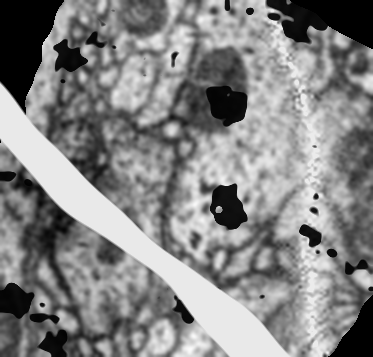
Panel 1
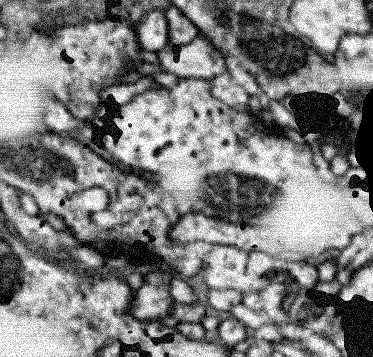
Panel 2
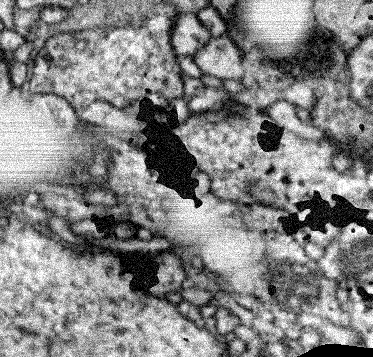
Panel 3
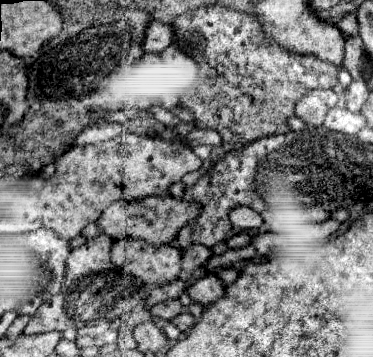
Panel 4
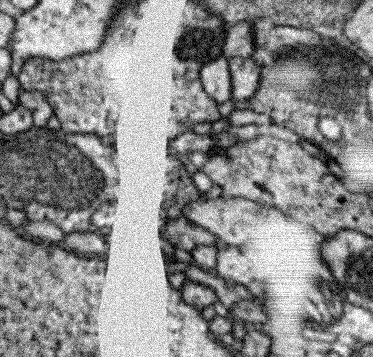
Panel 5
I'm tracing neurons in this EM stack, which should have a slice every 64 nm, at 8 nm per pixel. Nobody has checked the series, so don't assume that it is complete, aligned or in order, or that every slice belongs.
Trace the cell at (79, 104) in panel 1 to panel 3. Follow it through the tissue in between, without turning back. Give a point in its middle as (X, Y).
(201, 298)

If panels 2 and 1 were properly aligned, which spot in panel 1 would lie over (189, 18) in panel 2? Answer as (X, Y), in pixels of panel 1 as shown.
(338, 245)

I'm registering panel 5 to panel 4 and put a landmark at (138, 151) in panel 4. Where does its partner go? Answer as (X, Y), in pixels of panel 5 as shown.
(255, 153)

